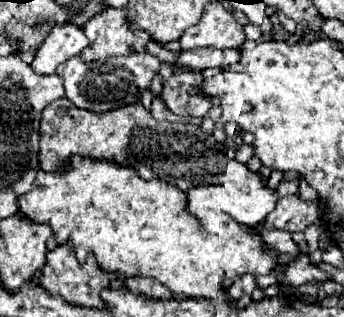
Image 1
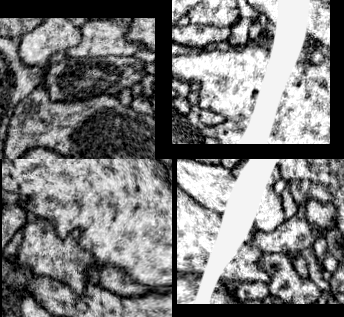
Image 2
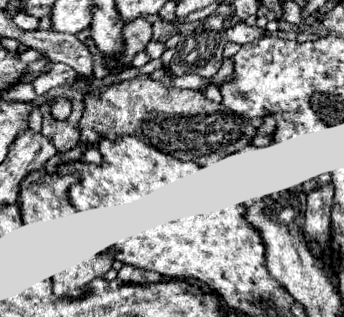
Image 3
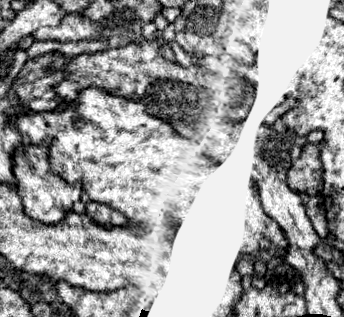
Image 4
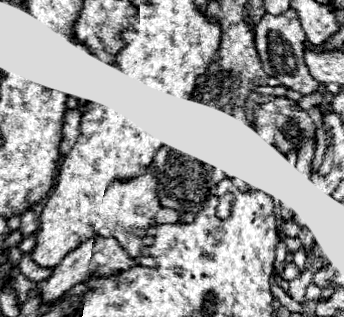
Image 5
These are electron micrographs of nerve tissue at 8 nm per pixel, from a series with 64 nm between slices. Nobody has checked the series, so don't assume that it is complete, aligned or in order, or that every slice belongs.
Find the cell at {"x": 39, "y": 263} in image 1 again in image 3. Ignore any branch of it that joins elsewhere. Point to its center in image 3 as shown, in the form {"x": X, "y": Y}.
{"x": 30, "y": 152}

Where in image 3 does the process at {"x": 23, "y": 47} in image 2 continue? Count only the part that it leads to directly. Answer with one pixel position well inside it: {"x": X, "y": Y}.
{"x": 72, "y": 9}

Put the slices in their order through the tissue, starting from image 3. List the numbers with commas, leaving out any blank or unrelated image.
3, 4, 5, 1, 2

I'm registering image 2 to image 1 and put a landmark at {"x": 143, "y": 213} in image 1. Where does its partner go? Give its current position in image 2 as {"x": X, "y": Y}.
{"x": 136, "y": 186}

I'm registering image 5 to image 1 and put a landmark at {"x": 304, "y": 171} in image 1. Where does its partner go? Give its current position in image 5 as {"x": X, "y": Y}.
{"x": 148, "y": 263}

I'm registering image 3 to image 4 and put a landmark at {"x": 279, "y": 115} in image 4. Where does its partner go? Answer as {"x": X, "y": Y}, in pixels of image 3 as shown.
{"x": 256, "y": 138}

